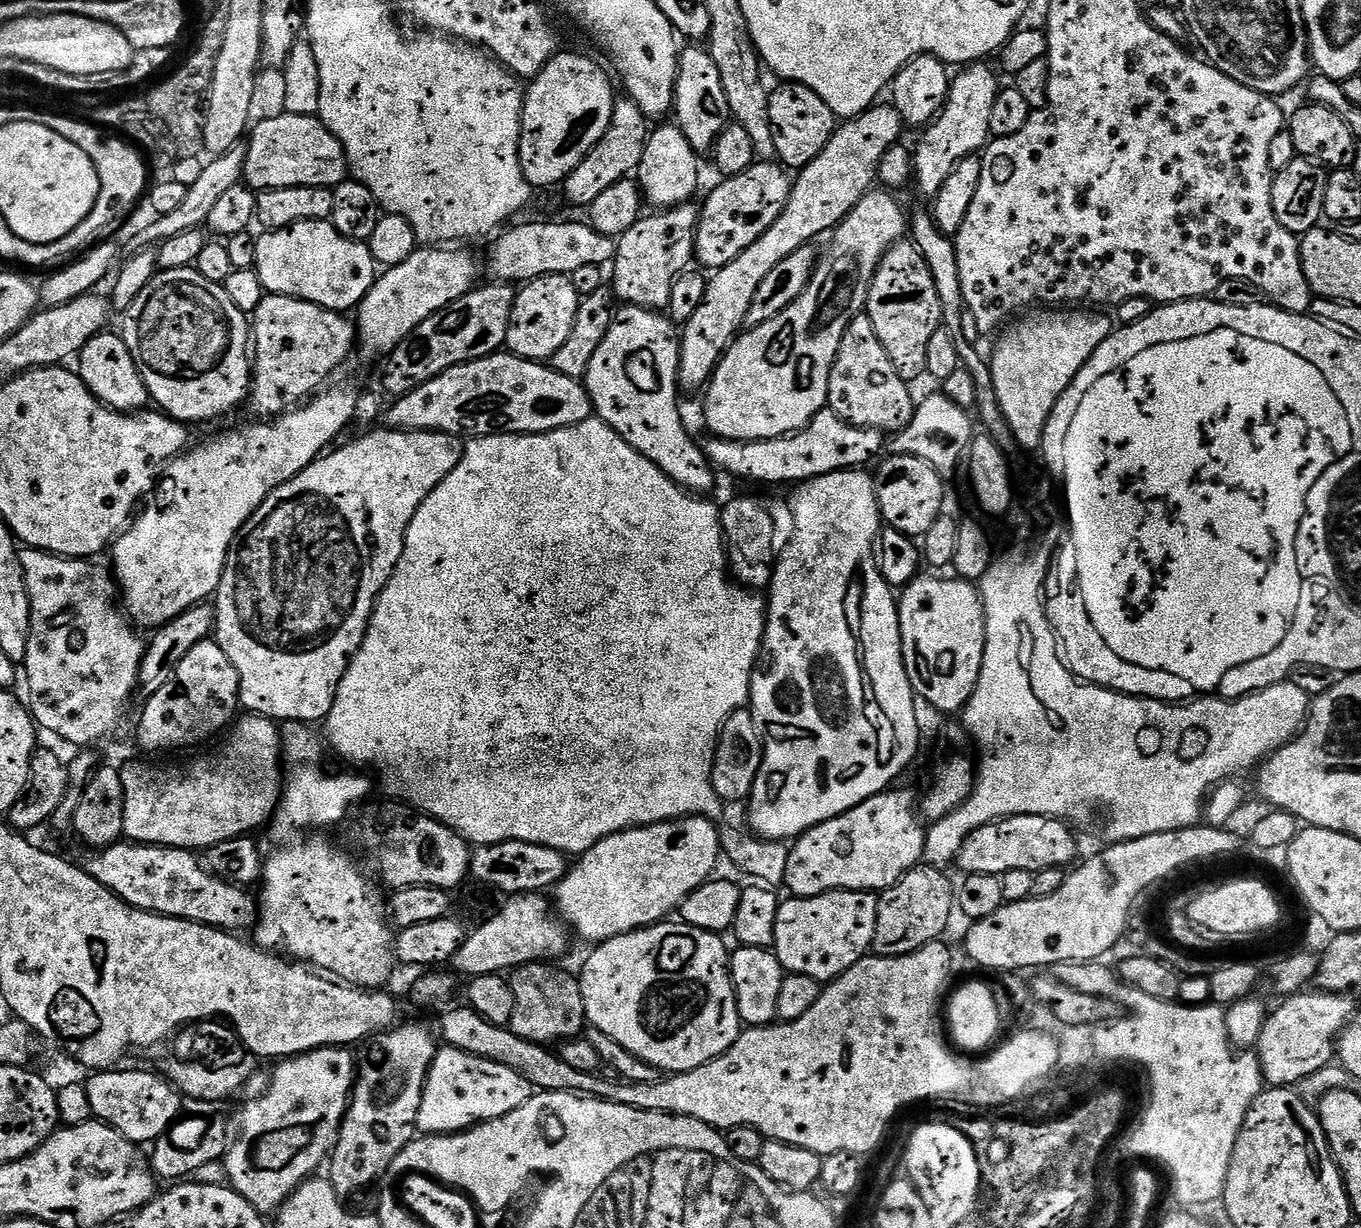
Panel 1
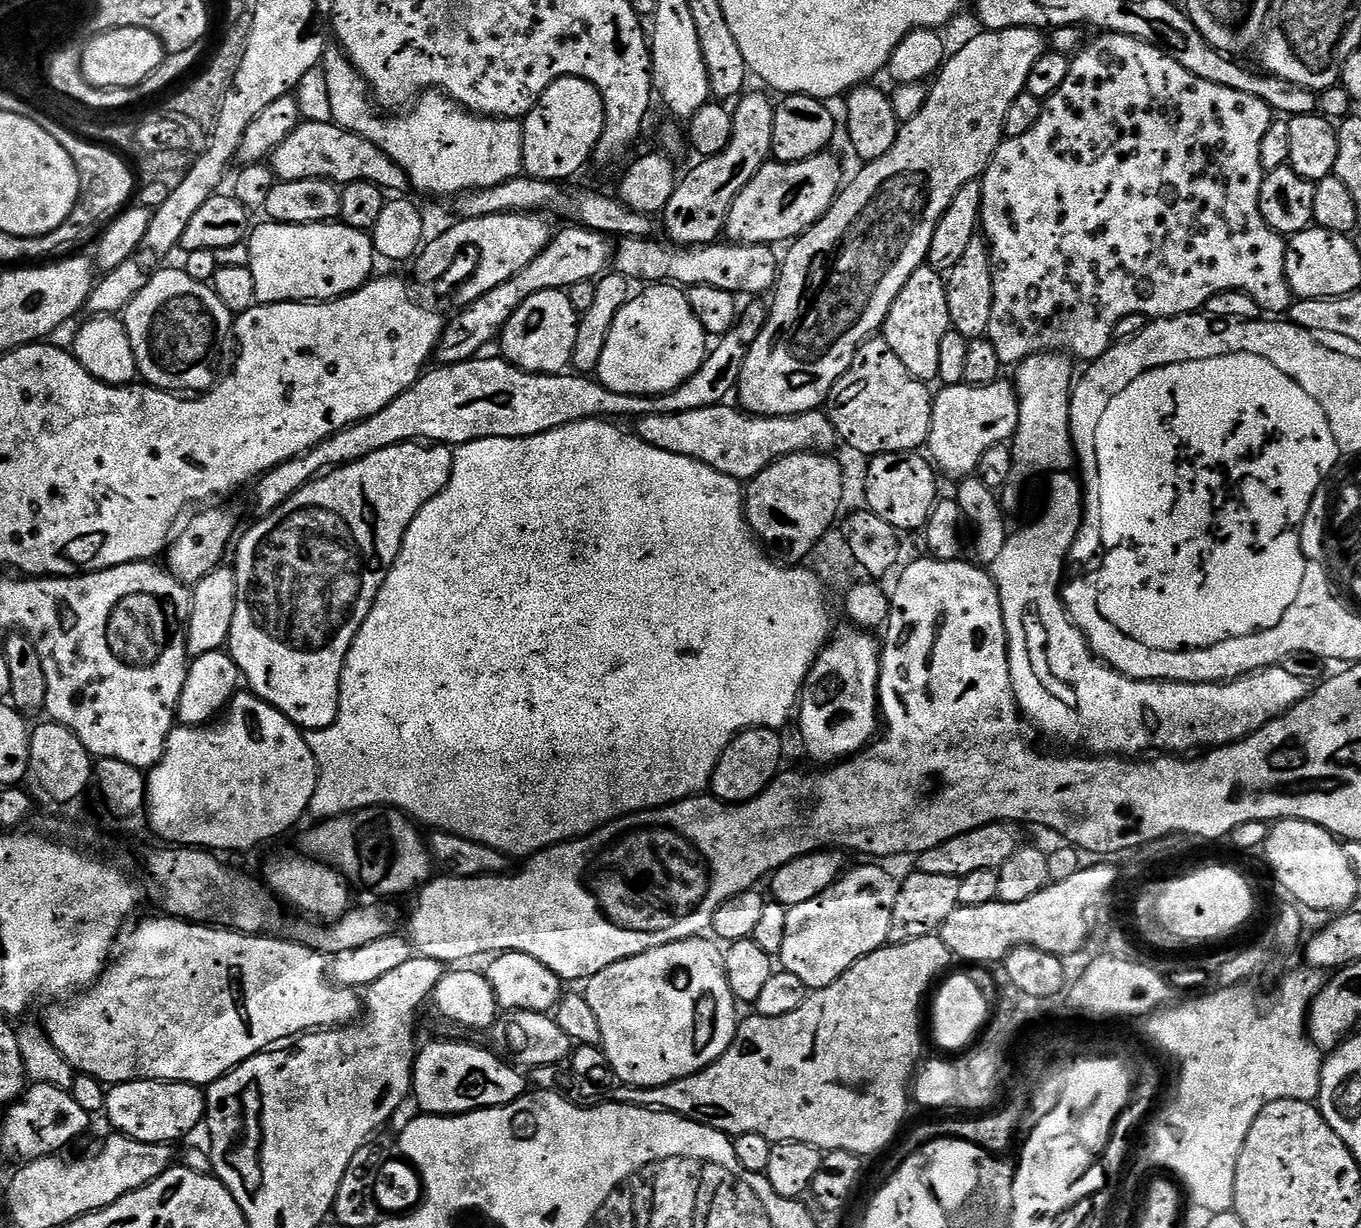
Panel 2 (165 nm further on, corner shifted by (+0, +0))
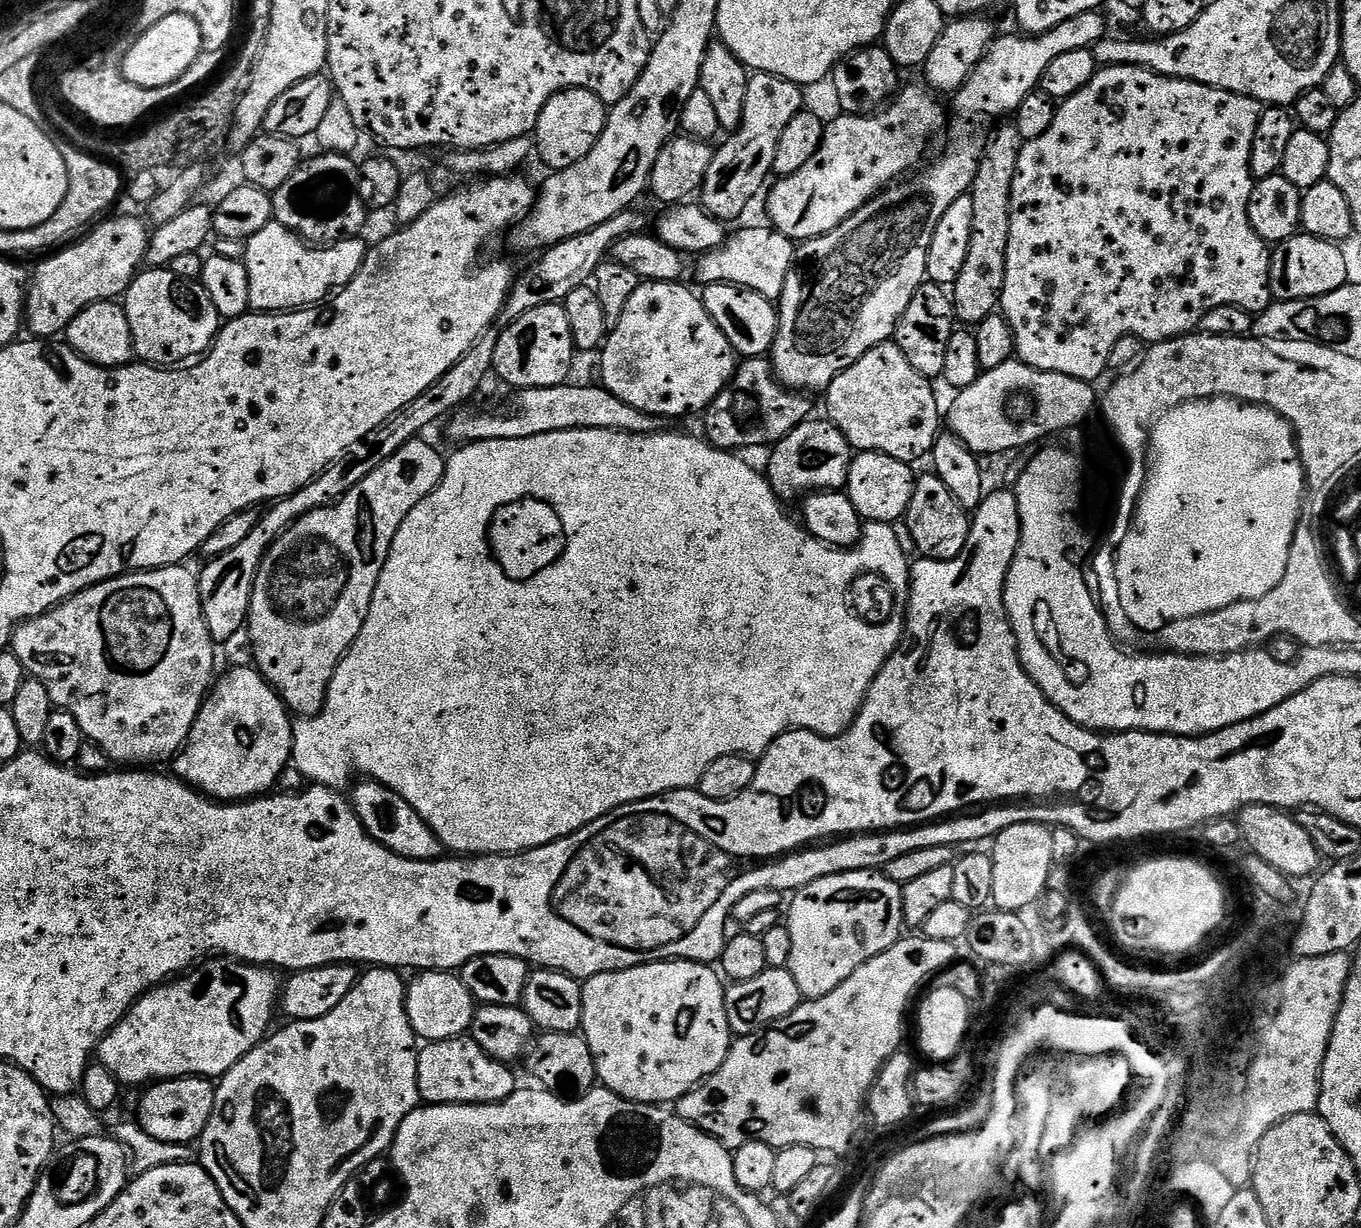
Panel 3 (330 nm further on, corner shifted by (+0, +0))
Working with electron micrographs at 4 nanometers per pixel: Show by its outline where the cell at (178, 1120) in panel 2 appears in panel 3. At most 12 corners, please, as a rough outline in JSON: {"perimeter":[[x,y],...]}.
{"perimeter":[[208,1078],[161,1080],[140,1128],[162,1143],[199,1141],[214,1110]]}

